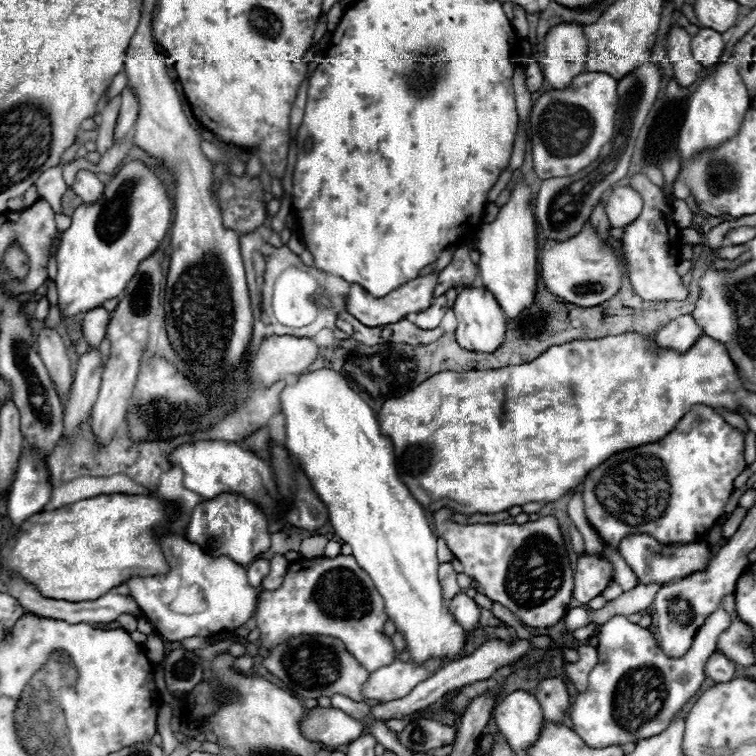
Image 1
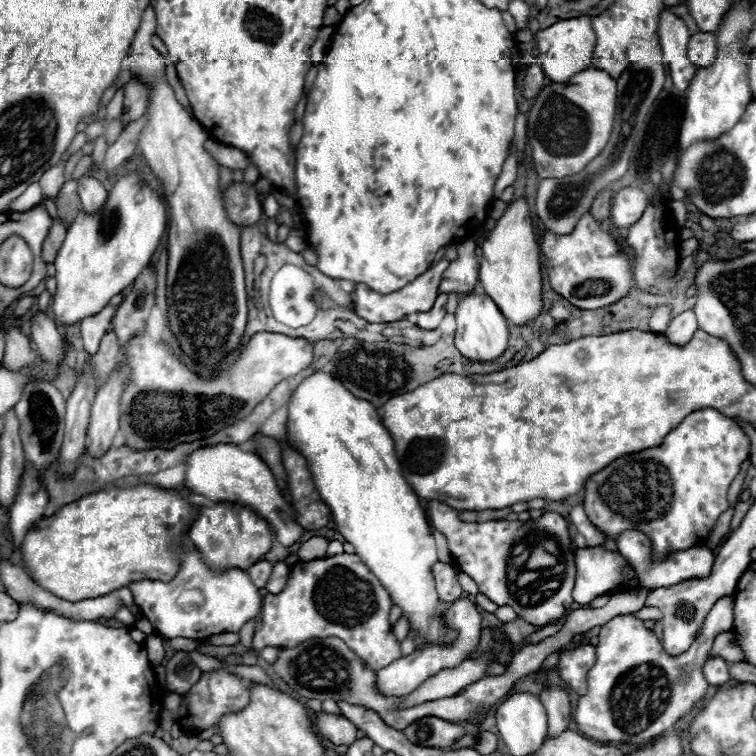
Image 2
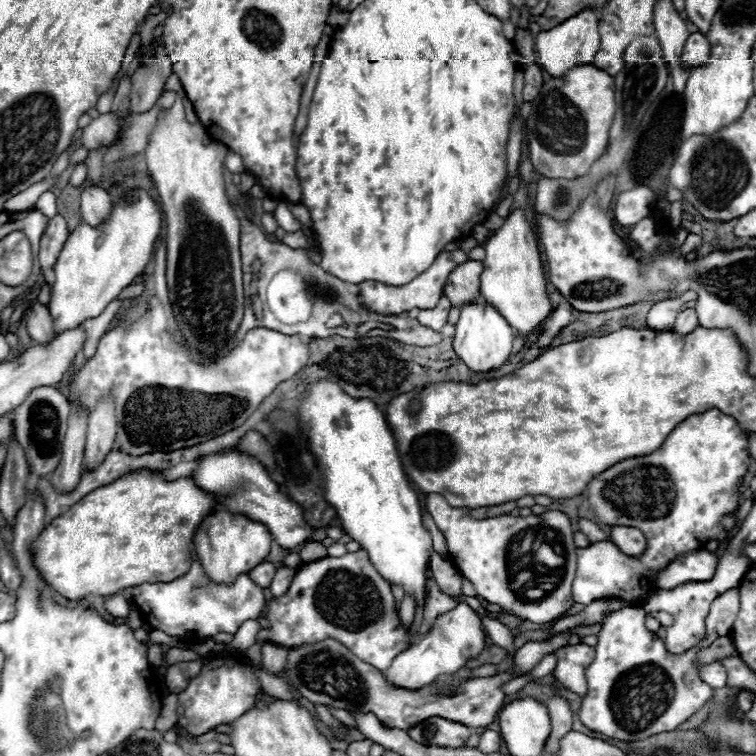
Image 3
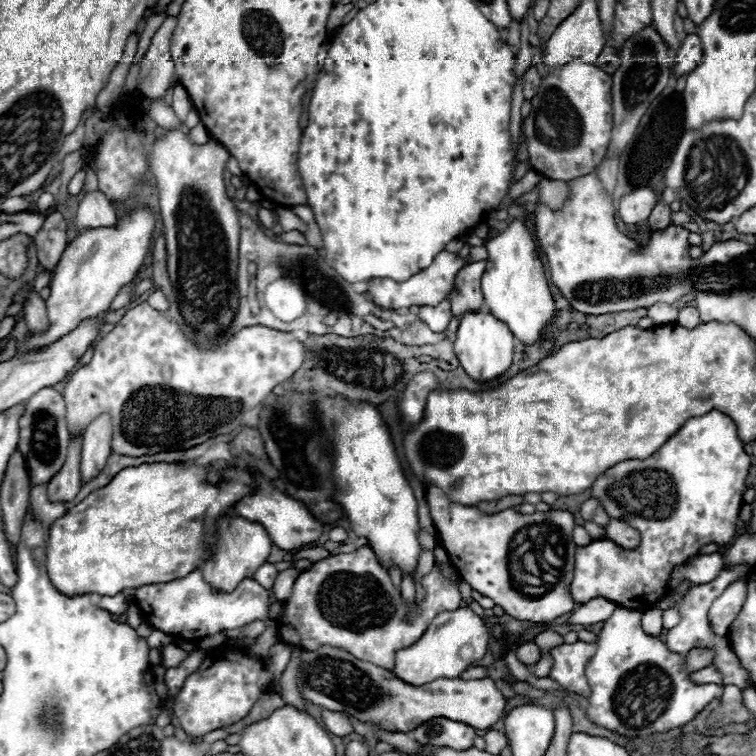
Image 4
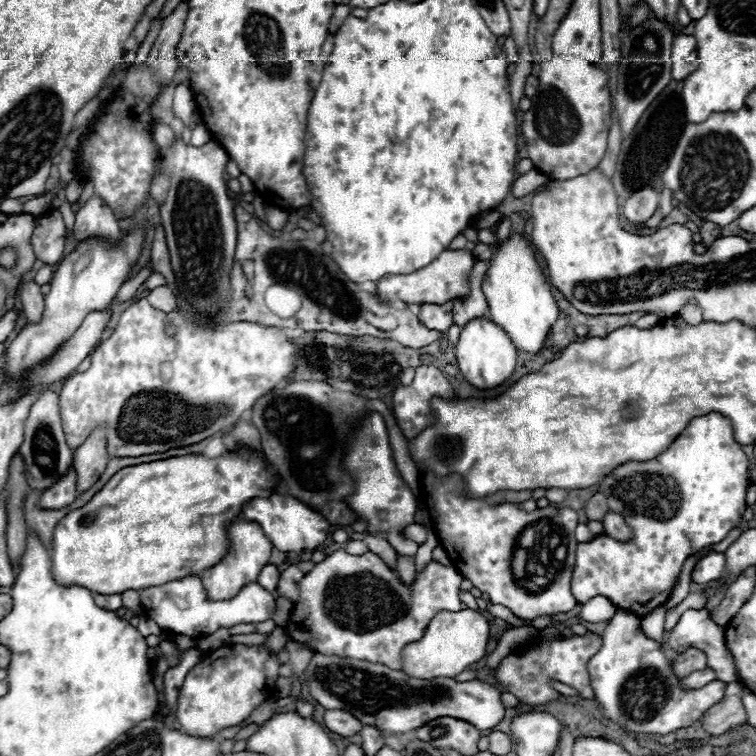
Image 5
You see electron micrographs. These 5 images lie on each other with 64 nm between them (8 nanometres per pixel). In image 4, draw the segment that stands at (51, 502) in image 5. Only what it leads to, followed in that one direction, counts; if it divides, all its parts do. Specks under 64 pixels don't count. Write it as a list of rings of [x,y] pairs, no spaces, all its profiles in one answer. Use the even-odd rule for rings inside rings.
[[[70,436],[68,454],[60,472],[48,482],[50,500],[72,500],[80,490],[80,454],[82,454],[82,436]]]

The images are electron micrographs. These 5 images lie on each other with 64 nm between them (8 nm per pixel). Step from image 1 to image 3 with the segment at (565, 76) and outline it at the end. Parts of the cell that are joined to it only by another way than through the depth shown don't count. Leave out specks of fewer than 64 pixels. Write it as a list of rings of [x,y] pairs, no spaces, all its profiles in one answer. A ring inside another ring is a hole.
[[[586,8],[584,12],[564,20],[562,24],[554,26],[552,30],[546,32],[538,32],[536,34],[536,54],[540,64],[544,66],[544,70],[554,76],[560,78],[564,76],[568,70],[572,70],[574,66],[580,64],[590,64],[594,54],[600,48],[600,34],[598,34],[598,16],[594,14],[594,10]]]

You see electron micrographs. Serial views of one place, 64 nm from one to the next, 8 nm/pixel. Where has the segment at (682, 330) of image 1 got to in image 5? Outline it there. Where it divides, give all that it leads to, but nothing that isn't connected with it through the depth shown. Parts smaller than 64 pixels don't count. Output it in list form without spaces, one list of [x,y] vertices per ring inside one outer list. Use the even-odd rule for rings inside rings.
[[[686,304],[686,306],[678,312],[678,316],[680,316],[686,324],[690,324],[690,326],[696,326],[696,324],[702,322],[702,312],[700,312],[700,308],[698,308],[696,304]]]

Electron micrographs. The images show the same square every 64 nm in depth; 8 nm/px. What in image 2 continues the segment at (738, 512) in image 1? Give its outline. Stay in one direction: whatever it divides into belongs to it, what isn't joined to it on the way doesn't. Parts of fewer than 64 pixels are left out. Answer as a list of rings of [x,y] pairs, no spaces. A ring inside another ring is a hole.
[[[738,502],[738,504],[734,506],[734,516],[732,516],[732,522],[730,522],[730,530],[732,530],[732,532],[740,526],[740,522],[742,522],[742,518],[746,516],[750,504],[752,504],[752,502]]]

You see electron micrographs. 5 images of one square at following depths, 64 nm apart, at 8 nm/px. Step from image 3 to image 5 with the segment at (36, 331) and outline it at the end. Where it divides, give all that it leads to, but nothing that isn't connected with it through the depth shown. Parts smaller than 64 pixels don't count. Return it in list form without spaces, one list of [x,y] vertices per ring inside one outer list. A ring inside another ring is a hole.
[[[32,280],[24,282],[20,298],[22,298],[22,312],[24,312],[26,320],[30,324],[38,324],[44,314],[44,296],[40,292],[40,286]]]

